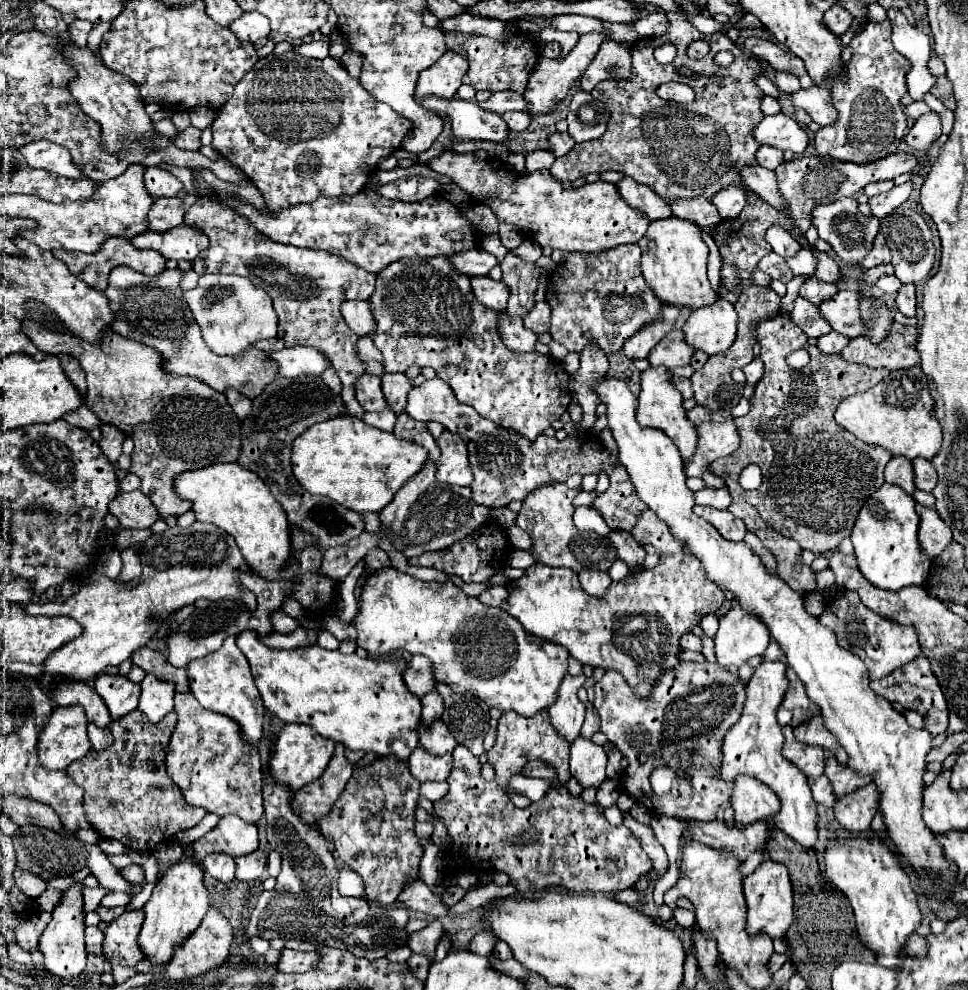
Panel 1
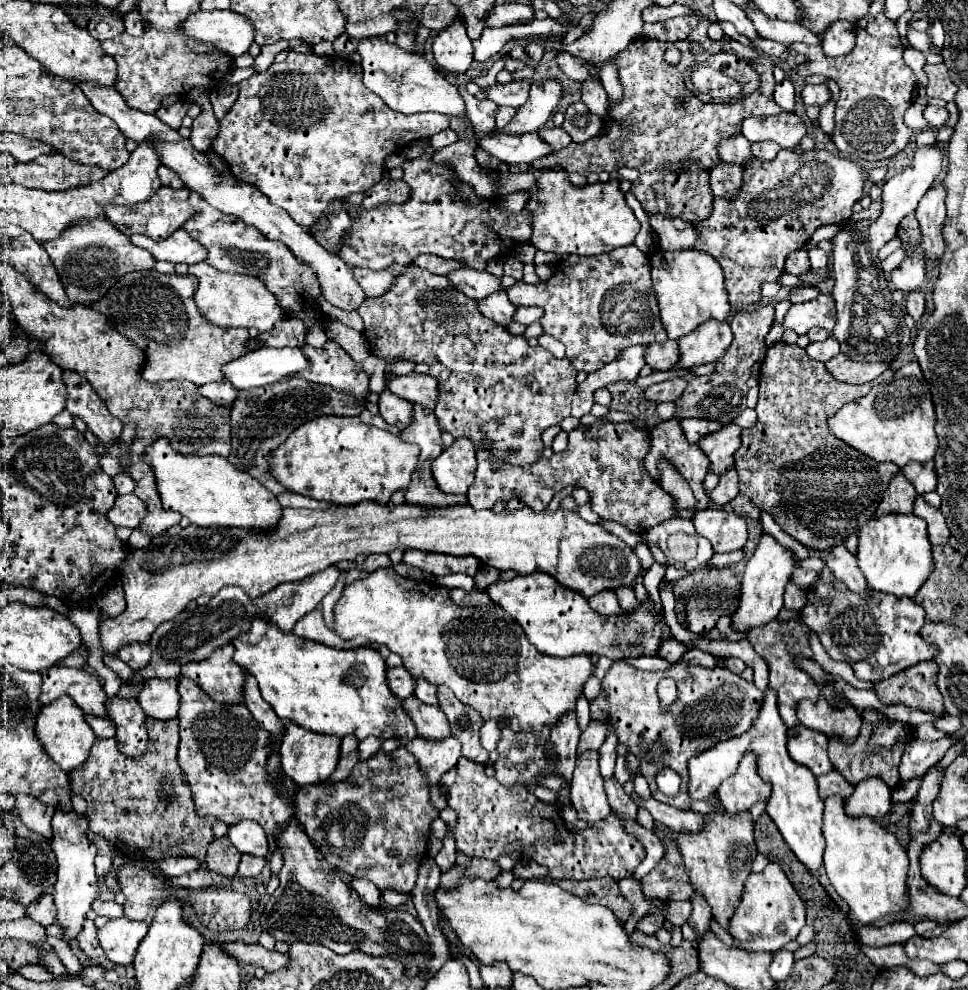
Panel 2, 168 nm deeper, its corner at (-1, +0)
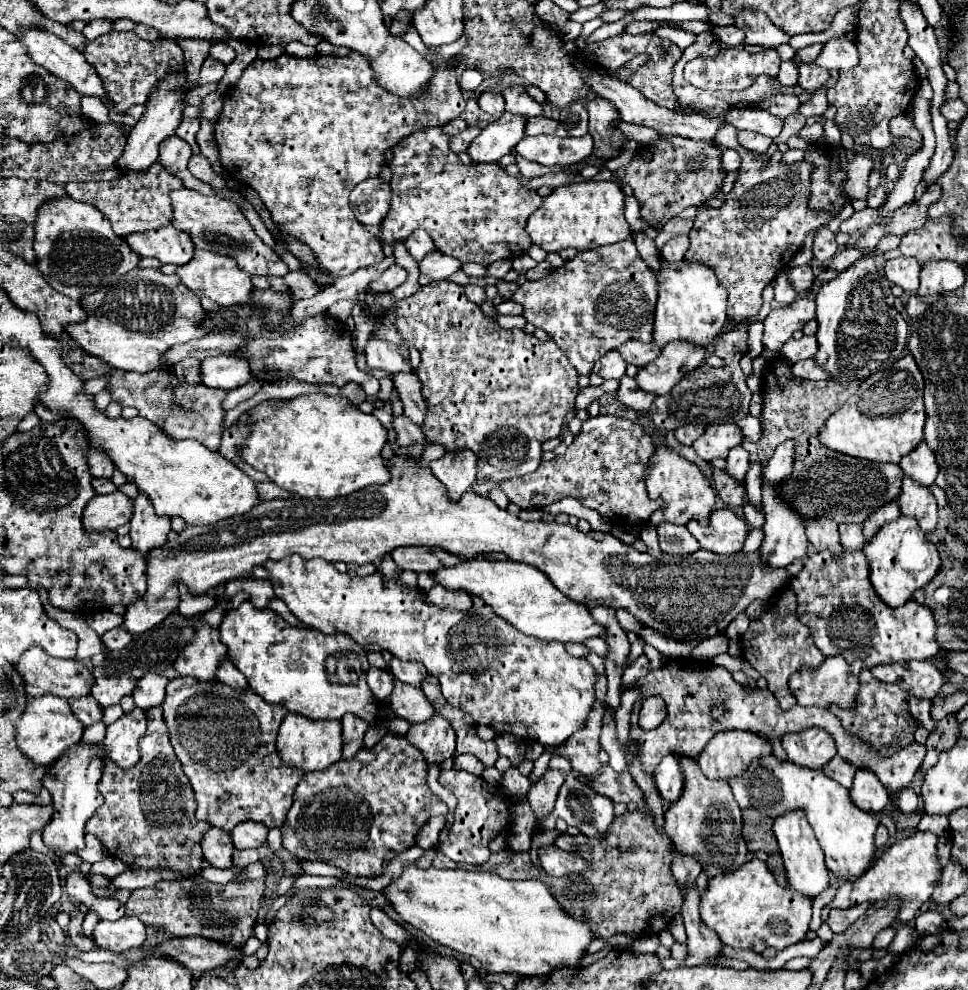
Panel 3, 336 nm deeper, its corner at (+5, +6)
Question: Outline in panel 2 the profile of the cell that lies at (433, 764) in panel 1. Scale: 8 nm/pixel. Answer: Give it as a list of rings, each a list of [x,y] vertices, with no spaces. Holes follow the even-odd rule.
[[[449,736],[443,742],[431,742],[425,738],[415,738],[411,744],[405,746],[419,762],[419,768],[425,772],[430,784],[430,802],[438,810],[447,806],[446,800],[440,795],[437,784],[441,776],[451,770],[457,760],[461,758],[461,746],[459,740]]]

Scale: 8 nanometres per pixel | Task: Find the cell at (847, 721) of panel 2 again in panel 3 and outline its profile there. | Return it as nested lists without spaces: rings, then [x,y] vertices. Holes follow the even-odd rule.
[[[827,656],[817,670],[799,670],[789,678],[789,686],[795,692],[795,698],[801,706],[819,706],[827,708],[831,704],[837,704],[841,708],[853,708],[855,694],[859,688],[859,672],[861,672],[861,662],[849,664],[845,658],[839,656]]]

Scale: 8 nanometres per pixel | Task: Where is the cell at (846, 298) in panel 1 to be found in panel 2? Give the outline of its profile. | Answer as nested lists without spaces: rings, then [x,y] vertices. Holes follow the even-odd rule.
[[[821,294],[815,300],[795,304],[785,314],[783,326],[797,334],[807,334],[811,328],[825,328],[831,332],[831,328],[835,328],[835,300],[831,300],[831,294]]]

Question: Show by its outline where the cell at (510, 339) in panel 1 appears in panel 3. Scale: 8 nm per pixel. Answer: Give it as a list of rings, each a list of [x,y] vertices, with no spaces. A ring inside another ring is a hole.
[[[465,284],[463,290],[465,290],[465,296],[467,296],[471,302],[475,302],[477,306],[481,306],[481,304],[487,300],[485,290],[483,290],[479,284]]]

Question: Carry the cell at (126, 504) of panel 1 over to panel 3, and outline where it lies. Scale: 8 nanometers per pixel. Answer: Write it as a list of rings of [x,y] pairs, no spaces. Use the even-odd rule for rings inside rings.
[[[113,492],[105,496],[95,496],[83,510],[85,532],[103,532],[115,530],[121,524],[131,520],[133,504],[123,492]]]

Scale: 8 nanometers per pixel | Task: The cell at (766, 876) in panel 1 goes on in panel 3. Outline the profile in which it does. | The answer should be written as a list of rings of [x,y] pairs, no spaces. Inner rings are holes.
[[[753,858],[735,872],[709,878],[701,894],[701,920],[731,948],[763,952],[767,946],[783,950],[805,940],[811,922],[811,900],[781,888],[767,864]]]

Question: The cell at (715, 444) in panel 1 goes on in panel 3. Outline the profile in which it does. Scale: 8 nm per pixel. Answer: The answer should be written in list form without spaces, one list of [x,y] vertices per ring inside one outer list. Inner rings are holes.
[[[711,424],[705,434],[693,442],[693,448],[709,462],[713,458],[727,458],[729,450],[739,442],[743,442],[743,434],[737,424]]]

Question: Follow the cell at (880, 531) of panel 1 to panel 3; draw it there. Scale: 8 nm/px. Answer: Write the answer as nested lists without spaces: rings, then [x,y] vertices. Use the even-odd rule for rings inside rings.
[[[899,516],[897,520],[885,524],[863,546],[863,552],[871,566],[871,584],[879,594],[879,598],[891,608],[897,608],[909,602],[913,592],[927,586],[935,578],[937,570],[941,568],[941,558],[937,548],[925,538],[917,520],[909,516]]]

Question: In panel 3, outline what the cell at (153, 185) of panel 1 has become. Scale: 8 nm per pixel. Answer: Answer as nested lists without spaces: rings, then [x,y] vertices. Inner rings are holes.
[[[179,136],[167,138],[161,144],[161,148],[159,148],[159,162],[171,174],[175,174],[181,180],[189,178],[189,172],[187,172],[187,160],[189,160],[189,156],[191,156],[191,146],[183,138],[179,138]]]

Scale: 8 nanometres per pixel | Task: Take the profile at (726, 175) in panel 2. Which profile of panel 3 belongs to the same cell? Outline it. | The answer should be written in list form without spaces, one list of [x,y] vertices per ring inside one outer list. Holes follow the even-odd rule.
[[[725,150],[723,152],[723,168],[727,172],[733,172],[741,166],[741,156],[735,152],[735,150]]]

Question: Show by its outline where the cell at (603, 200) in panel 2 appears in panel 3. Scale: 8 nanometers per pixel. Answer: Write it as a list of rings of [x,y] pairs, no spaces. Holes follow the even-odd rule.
[[[575,182],[555,188],[543,198],[541,206],[527,220],[527,234],[533,244],[547,252],[559,252],[563,248],[593,250],[621,242],[631,236],[631,228],[625,220],[625,194],[615,182]]]

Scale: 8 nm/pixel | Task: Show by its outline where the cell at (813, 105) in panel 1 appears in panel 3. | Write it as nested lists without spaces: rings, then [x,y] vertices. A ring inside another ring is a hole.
[[[801,64],[799,66],[799,86],[803,86],[809,92],[823,88],[829,78],[831,78],[829,72],[821,66],[815,66],[815,64]]]

